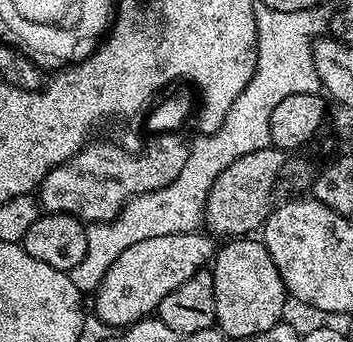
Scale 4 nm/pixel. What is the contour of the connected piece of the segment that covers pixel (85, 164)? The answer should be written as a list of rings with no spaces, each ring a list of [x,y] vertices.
[[[167,132],[164,136],[153,137],[144,146],[143,152],[137,153],[136,156],[131,152],[126,152],[123,148],[118,148],[115,144],[88,142],[64,164],[57,166],[49,174],[45,174],[45,178],[39,183],[37,189],[37,199],[44,213],[60,212],[76,216],[87,224],[105,224],[119,215],[119,211],[131,197],[169,186],[173,182],[173,178],[177,178],[177,174],[181,174],[181,170],[185,167],[185,158],[189,158],[188,141],[186,139],[183,141],[175,132]]]

